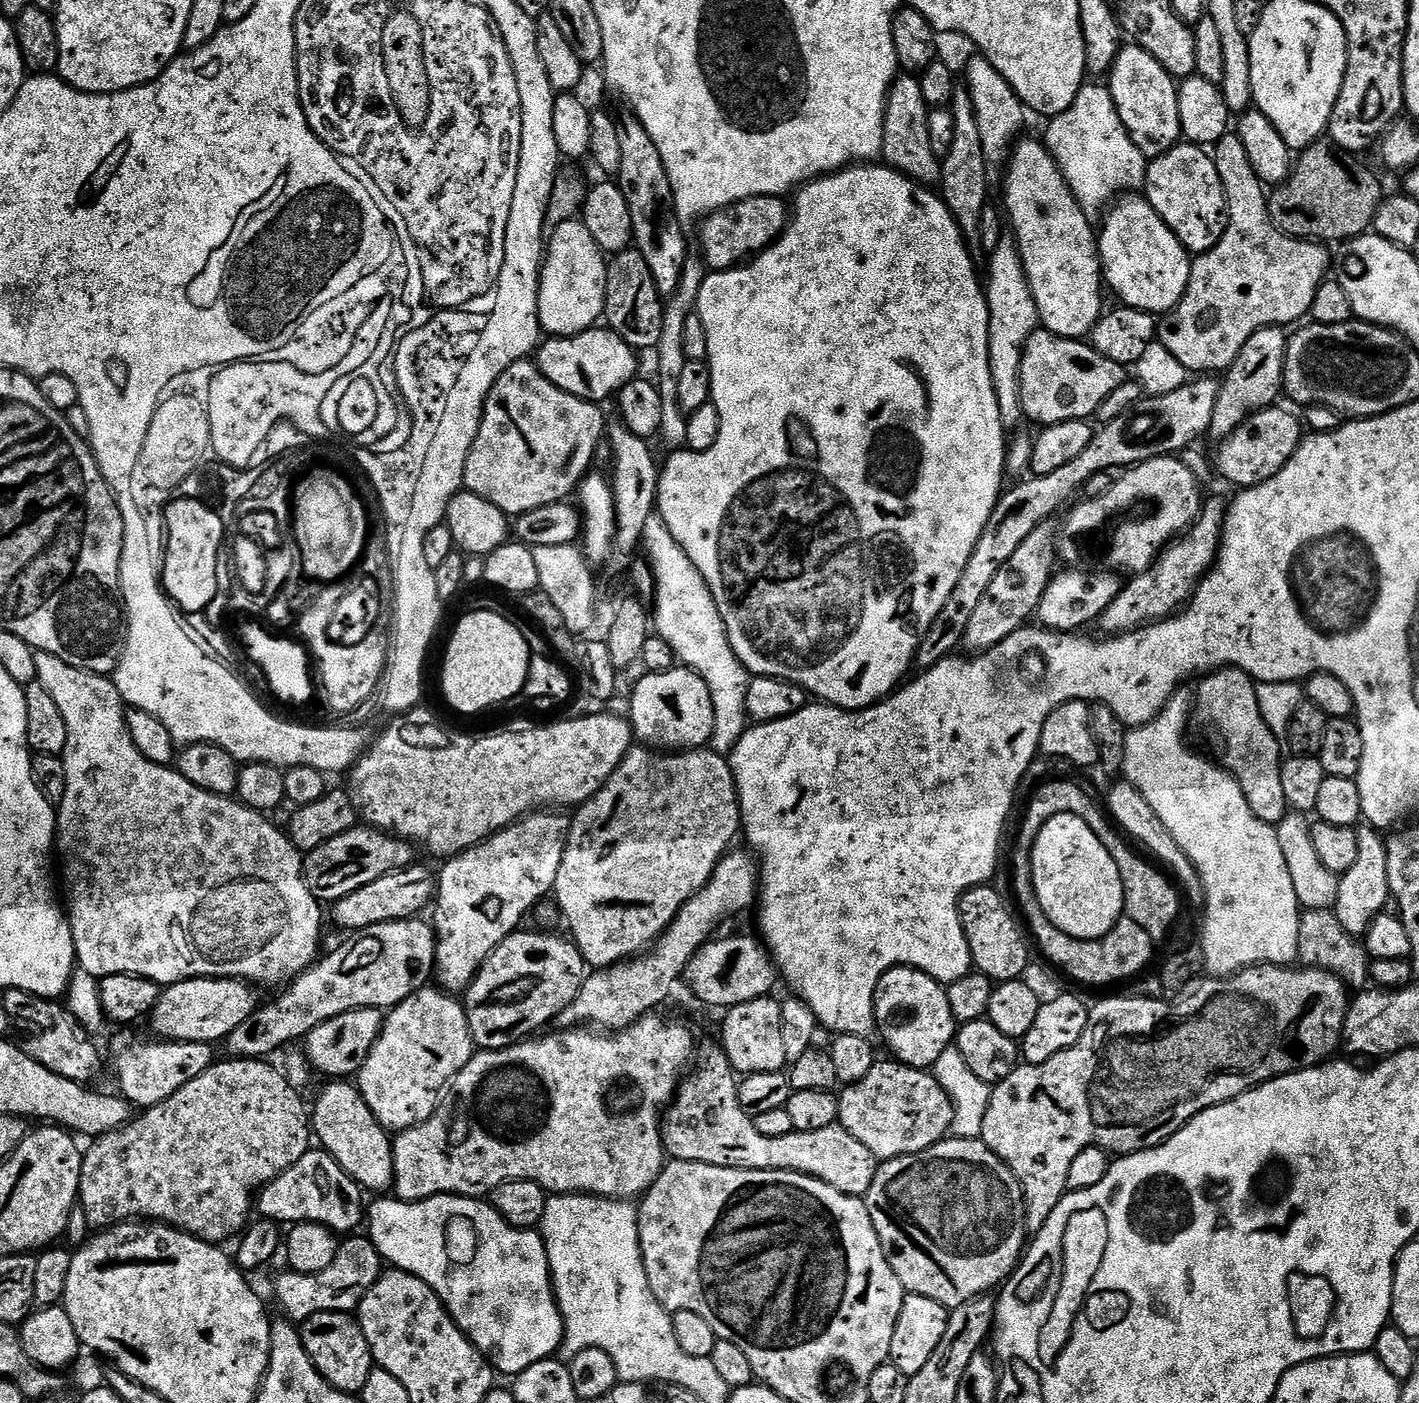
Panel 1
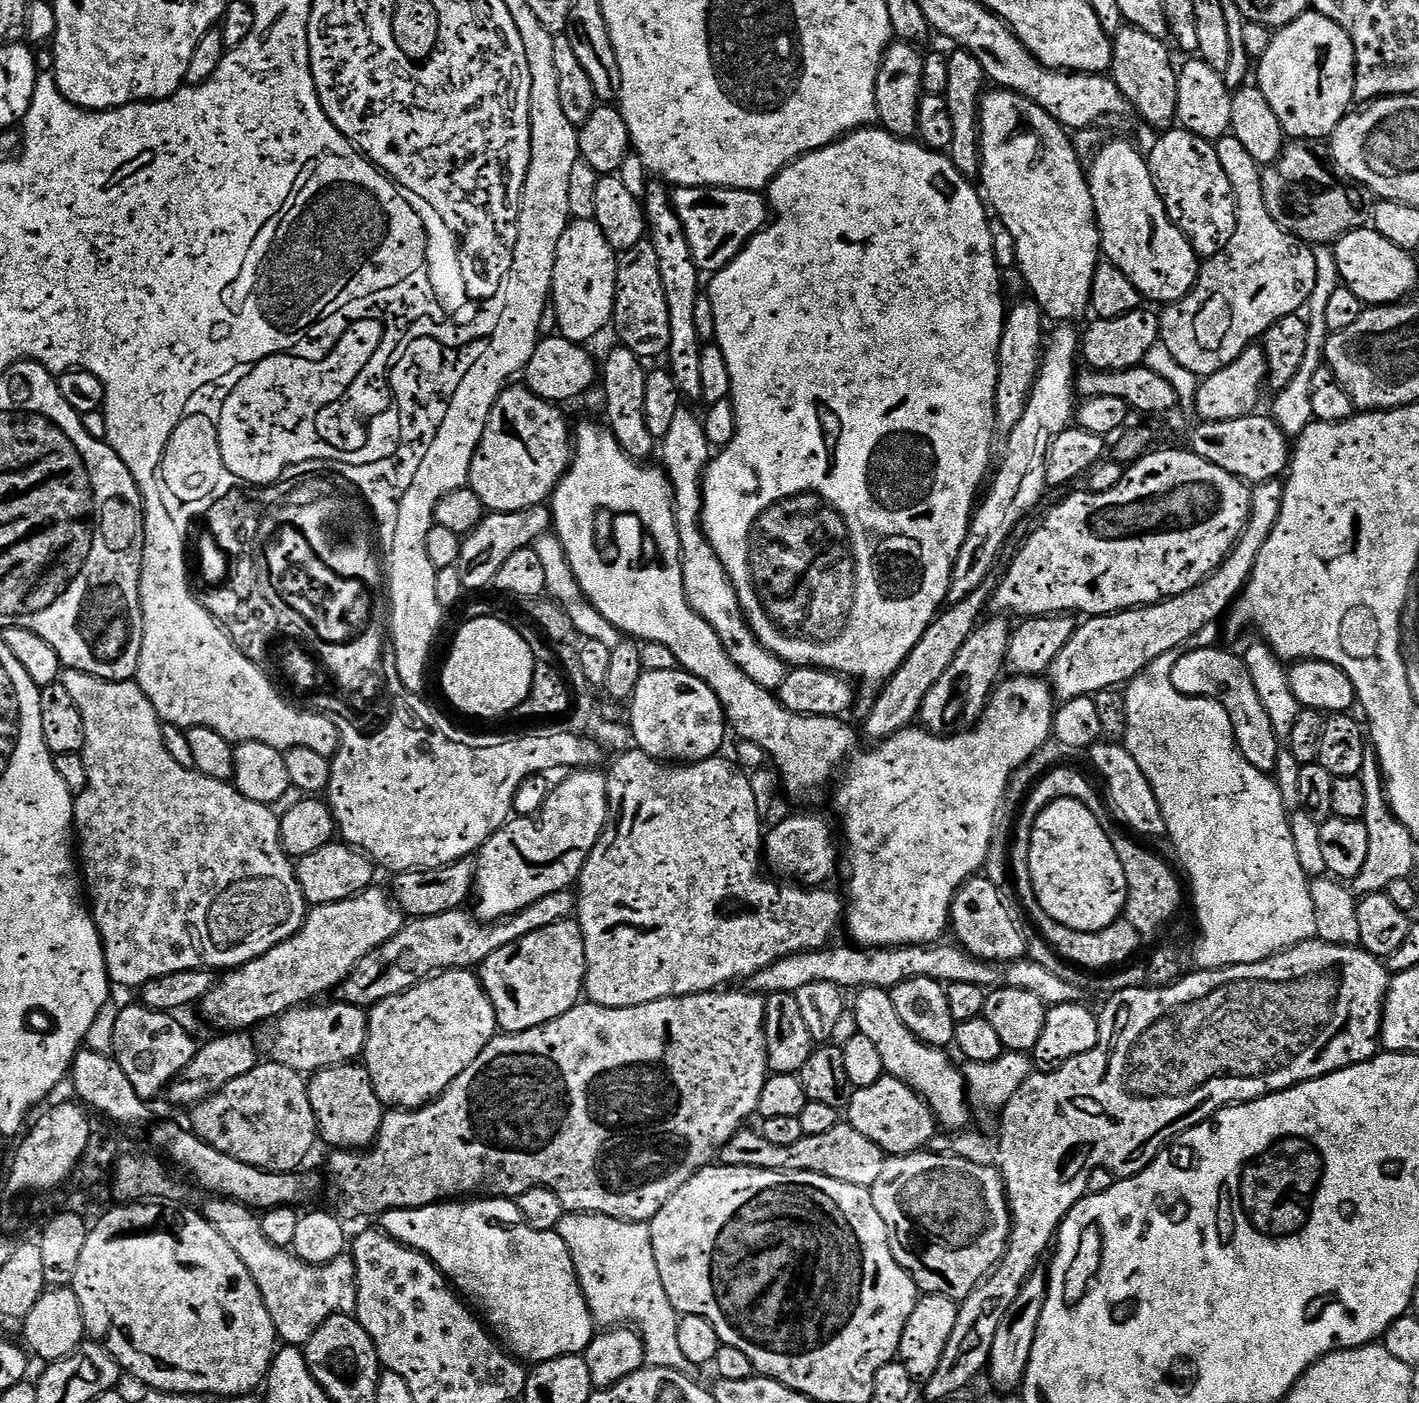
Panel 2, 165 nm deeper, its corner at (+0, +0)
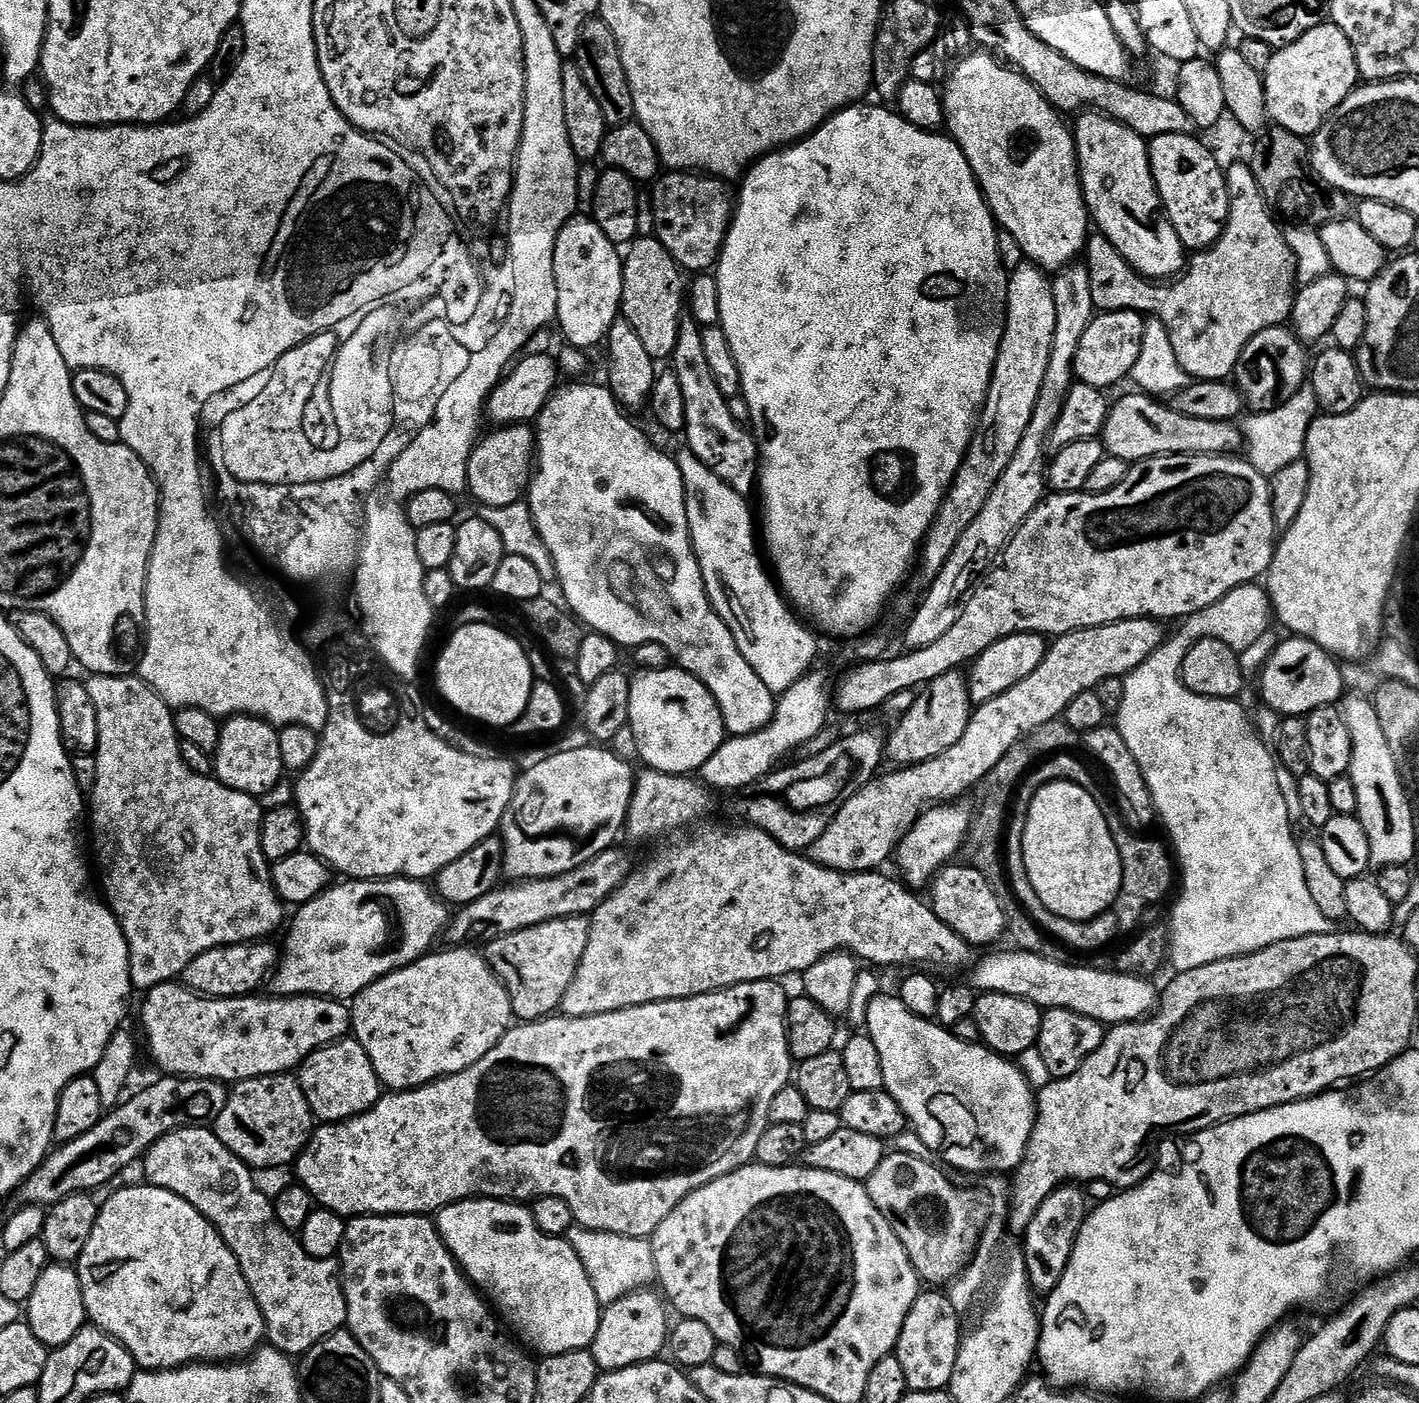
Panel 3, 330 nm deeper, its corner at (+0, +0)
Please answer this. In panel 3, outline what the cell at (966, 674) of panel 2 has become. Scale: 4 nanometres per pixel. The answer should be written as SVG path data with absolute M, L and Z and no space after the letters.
M963 671L947 672L942 678L934 678L917 696L920 697L909 706L908 713L897 722L892 737L889 735L886 740L887 759L893 760L896 766L911 766L938 758L938 754L950 750L950 746L966 734L966 726L972 720L974 705L968 692L968 676Z

